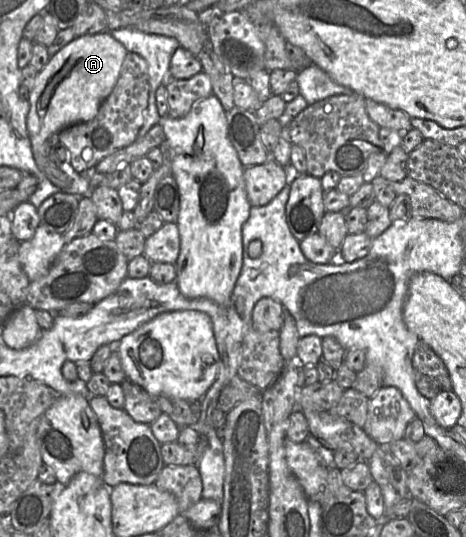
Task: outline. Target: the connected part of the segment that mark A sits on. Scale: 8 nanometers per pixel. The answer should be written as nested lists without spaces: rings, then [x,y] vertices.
[[[107,31],[76,37],[54,56],[37,74],[30,90],[27,131],[38,169],[61,191],[77,194],[73,180],[46,154],[46,141],[54,133],[93,120],[102,102],[113,90],[128,51]]]

